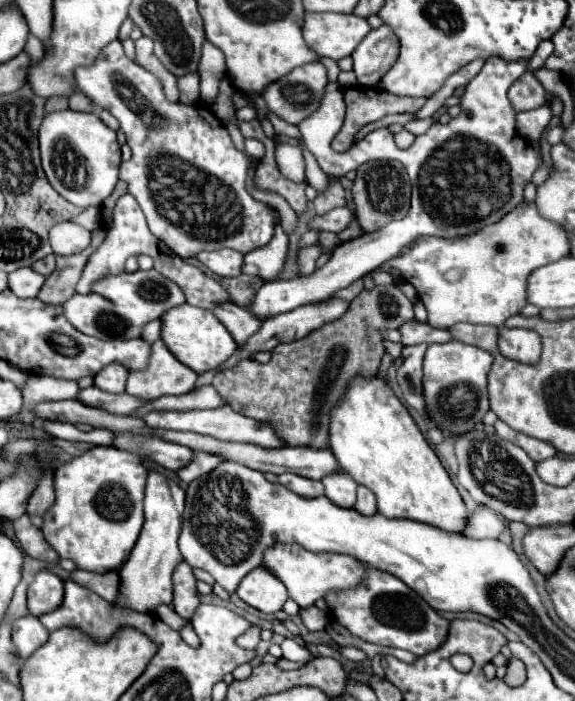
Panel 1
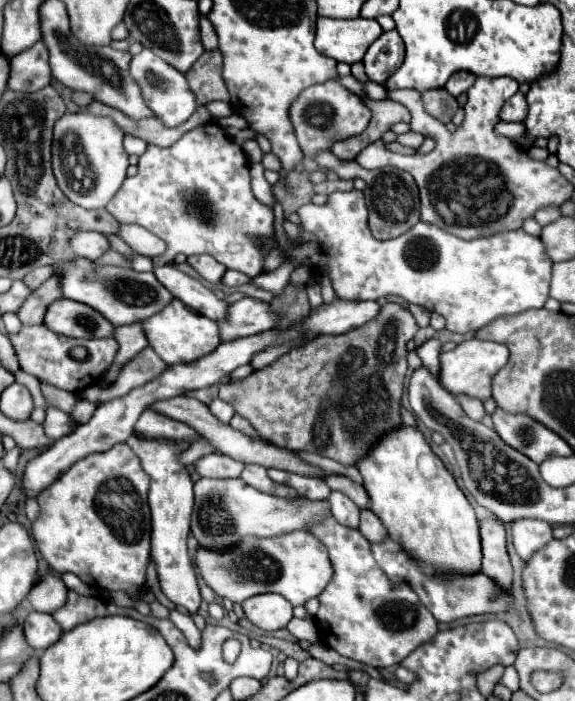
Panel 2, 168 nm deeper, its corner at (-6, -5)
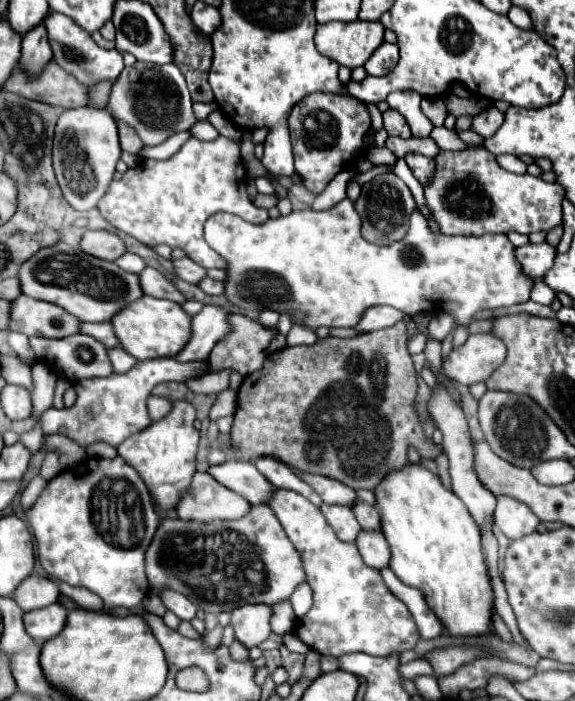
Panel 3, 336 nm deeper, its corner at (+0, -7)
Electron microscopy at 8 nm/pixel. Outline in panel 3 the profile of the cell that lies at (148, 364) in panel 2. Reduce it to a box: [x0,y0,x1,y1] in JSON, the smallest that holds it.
[109,348,137,374]

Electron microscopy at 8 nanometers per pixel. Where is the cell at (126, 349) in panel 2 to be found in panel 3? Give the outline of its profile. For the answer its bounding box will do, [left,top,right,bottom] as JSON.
[81,322,121,350]

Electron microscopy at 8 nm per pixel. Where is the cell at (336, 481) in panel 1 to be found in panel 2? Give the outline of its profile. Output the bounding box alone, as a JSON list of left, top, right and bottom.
[329,492,359,528]

